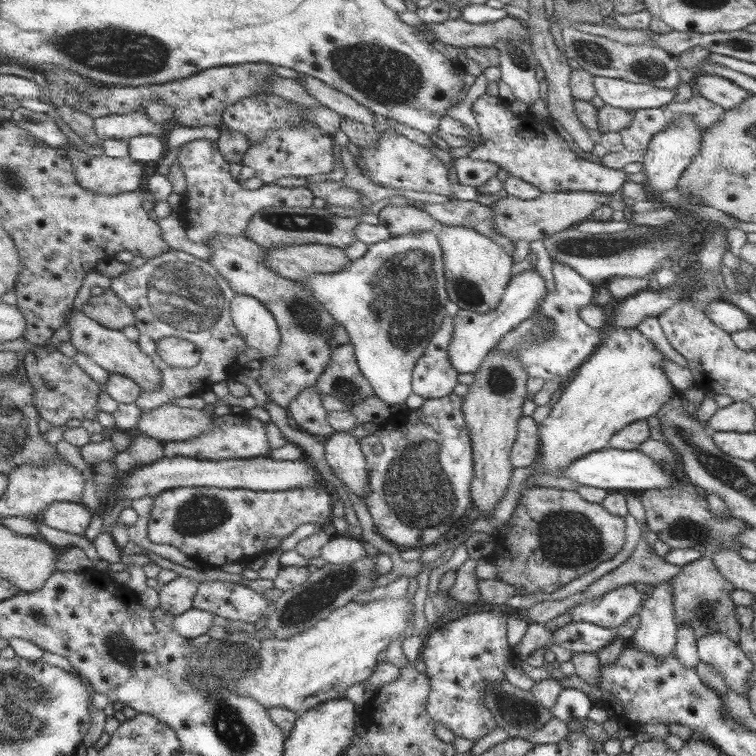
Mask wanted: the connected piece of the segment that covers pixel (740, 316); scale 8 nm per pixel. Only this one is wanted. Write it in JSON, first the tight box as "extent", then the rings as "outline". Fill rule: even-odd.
{"extent":[703,300,754,333],"outline":[[[726,300],[710,303],[703,312],[712,321],[712,324],[718,325],[728,333],[754,327],[754,318]]]}

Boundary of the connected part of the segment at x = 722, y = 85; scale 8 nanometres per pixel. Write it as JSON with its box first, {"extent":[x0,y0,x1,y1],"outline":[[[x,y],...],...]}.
{"extent":[691,74,754,110],"outline":[[[697,74],[691,84],[695,92],[726,110],[734,108],[742,101],[748,101],[748,98],[754,95],[732,81],[717,75]]]}

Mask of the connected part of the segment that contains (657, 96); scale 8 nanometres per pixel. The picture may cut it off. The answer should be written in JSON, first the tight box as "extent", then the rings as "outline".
{"extent":[594,76,676,111],"outline":[[[594,76],[596,94],[606,105],[627,111],[658,108],[672,102],[676,88],[666,90],[648,84],[638,84],[618,78]]]}

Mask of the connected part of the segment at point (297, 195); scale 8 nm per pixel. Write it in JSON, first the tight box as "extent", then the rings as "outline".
{"extent":[175,140,314,243],"outline":[[[194,140],[180,148],[175,162],[180,164],[186,176],[186,193],[178,219],[184,224],[187,237],[195,243],[204,243],[214,235],[242,236],[247,222],[256,212],[276,205],[286,207],[310,207],[314,196],[308,188],[281,188],[264,184],[259,190],[245,190],[230,175],[229,162],[219,152],[219,146],[212,140]]]}

